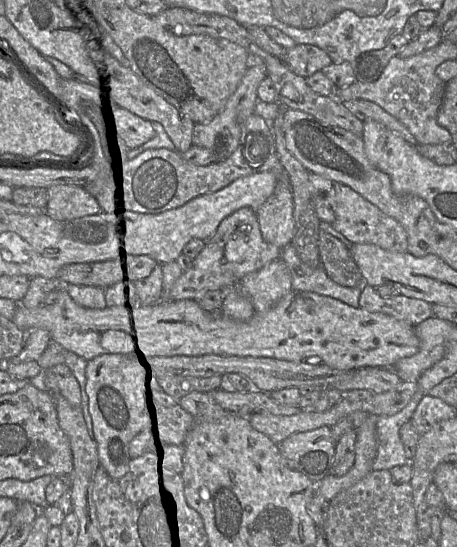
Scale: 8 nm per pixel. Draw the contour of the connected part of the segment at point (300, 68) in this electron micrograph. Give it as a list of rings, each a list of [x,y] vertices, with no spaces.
[[[296,44],[280,58],[294,73],[307,78],[332,63],[328,53],[312,44]]]

